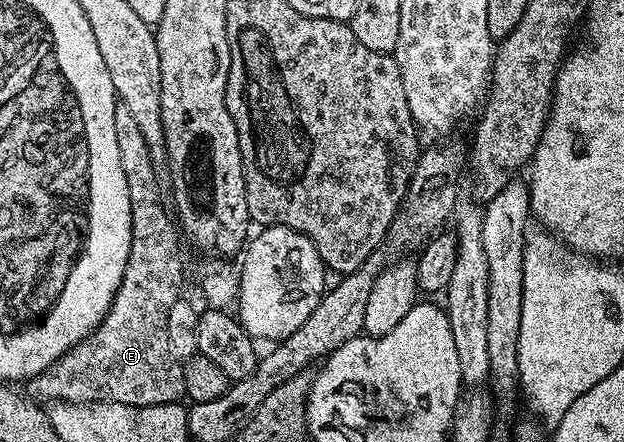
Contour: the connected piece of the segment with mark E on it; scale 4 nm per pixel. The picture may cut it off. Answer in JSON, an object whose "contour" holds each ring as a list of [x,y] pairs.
{"contour":[[[116,108],[116,145],[120,147],[120,164],[124,168],[124,180],[128,180],[132,214],[132,244],[128,252],[128,264],[120,280],[114,302],[108,308],[98,329],[93,330],[80,344],[76,344],[60,360],[56,360],[44,372],[25,383],[24,390],[31,399],[50,398],[64,402],[119,402],[125,406],[159,406],[174,404],[185,395],[185,382],[180,376],[179,363],[168,352],[168,312],[172,304],[180,301],[178,289],[182,286],[182,254],[178,251],[179,229],[171,211],[162,203],[162,190],[158,187],[158,174],[154,171],[156,159],[144,144],[144,135],[136,128],[136,119],[128,108]]]}

